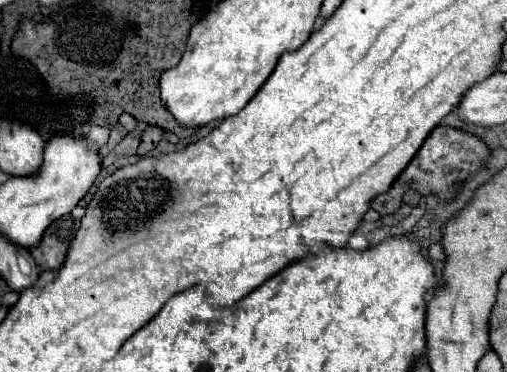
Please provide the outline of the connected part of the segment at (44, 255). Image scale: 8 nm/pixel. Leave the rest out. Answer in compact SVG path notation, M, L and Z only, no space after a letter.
M64 215L64 217L56 219L44 231L40 245L30 251L36 265L42 271L56 271L62 267L66 253L68 253L68 247L72 243L78 227L80 227L80 221L72 219L70 215Z

